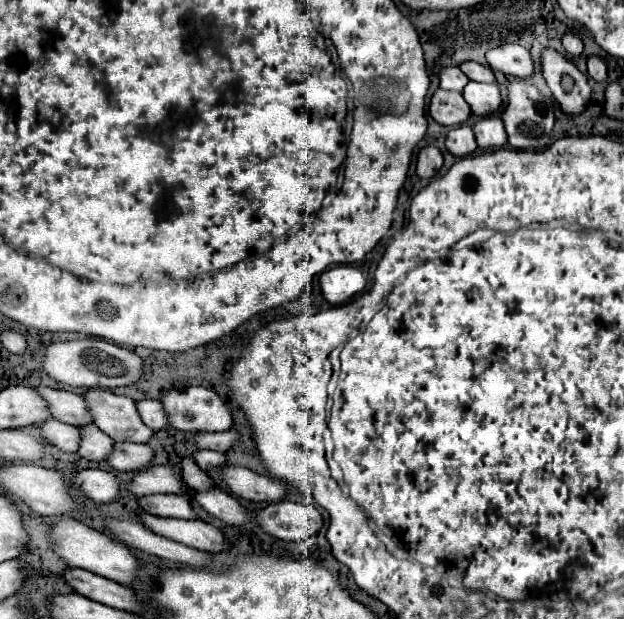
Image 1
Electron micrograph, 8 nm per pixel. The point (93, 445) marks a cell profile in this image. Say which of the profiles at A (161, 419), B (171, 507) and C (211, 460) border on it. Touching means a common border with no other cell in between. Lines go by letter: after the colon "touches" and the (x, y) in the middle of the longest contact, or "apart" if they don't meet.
A: apart
B: apart
C: apart

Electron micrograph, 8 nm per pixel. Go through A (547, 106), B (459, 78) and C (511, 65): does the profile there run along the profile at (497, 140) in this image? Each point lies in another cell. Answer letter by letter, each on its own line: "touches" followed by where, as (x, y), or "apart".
A: touches (504, 128)
B: apart
C: apart

